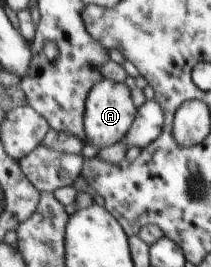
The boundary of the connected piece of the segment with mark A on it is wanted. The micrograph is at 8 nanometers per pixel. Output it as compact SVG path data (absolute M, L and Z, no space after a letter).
M103 78L88 94L85 109L82 110L82 124L86 132L86 143L89 152L112 146L124 139L130 131L136 117L136 108L132 102L131 90L125 83L114 82Z

